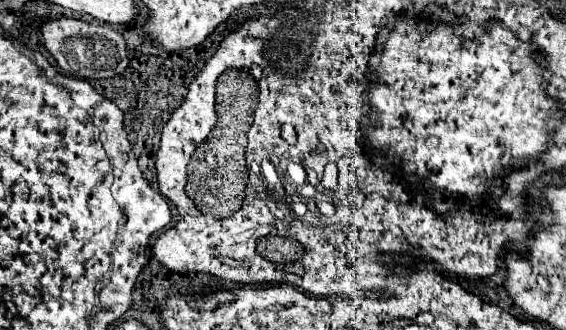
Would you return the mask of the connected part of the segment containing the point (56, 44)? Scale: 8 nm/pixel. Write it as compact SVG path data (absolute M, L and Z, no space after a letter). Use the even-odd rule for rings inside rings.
M58 18L58 20L48 20L42 26L42 34L44 34L44 46L54 56L58 66L68 76L74 78L82 78L82 80L114 78L124 74L124 70L130 66L132 60L122 34L108 26L88 24L76 18Z

